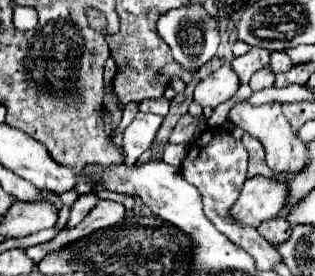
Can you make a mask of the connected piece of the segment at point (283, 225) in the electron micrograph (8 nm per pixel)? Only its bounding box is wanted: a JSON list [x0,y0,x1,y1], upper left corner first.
[258,217,292,245]

